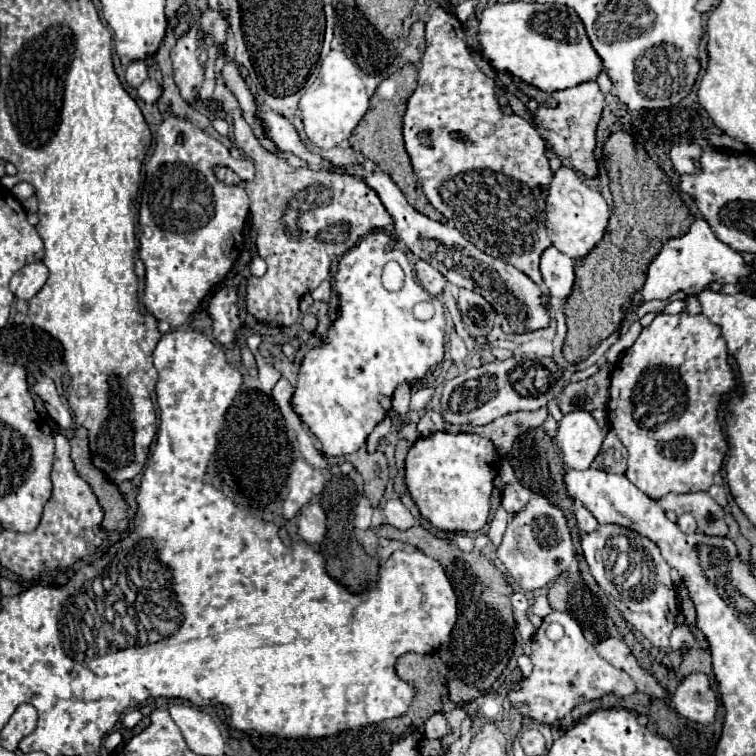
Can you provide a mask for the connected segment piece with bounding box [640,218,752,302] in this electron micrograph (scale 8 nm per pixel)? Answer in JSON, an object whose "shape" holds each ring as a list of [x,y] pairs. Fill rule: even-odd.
{"shape":[[[696,218],[684,236],[672,238],[662,246],[660,254],[648,268],[648,278],[640,292],[640,300],[642,302],[668,300],[678,290],[682,290],[686,296],[696,296],[704,290],[704,286],[708,286],[712,282],[720,282],[720,284],[732,282],[734,284],[740,278],[748,276],[750,272],[752,270],[744,262],[740,252],[736,252],[730,246],[726,246],[724,242],[720,242],[714,236],[714,232],[710,230],[706,220]]]}

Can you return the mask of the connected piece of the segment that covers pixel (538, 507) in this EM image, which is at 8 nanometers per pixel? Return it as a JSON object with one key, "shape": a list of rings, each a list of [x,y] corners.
{"shape":[[[534,496],[528,506],[518,512],[506,528],[504,540],[498,546],[498,558],[522,590],[538,590],[564,574],[574,560],[574,546],[564,514],[546,498]]]}

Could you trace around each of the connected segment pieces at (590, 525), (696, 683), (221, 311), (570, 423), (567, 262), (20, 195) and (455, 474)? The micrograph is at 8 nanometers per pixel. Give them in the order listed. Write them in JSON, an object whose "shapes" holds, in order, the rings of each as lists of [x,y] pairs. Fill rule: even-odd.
{"shapes":[[[[576,504],[576,522],[578,522],[578,528],[582,534],[590,534],[598,526],[596,518],[582,504]]],[[[690,674],[682,680],[672,696],[674,710],[698,724],[712,724],[716,714],[716,694],[706,674]]],[[[226,286],[220,288],[208,304],[208,314],[212,318],[212,336],[224,348],[232,348],[236,344],[236,332],[242,328],[236,300],[238,300],[236,288]]],[[[578,410],[566,414],[556,432],[556,444],[562,450],[564,464],[572,470],[586,470],[600,452],[604,434],[590,412]]],[[[550,246],[544,250],[540,260],[540,270],[544,276],[544,284],[550,288],[552,296],[566,300],[572,294],[574,286],[574,260]]],[[[18,182],[10,192],[12,192],[20,202],[24,202],[26,198],[30,198],[30,196],[34,194],[34,186],[28,184],[28,182]]],[[[432,432],[430,436],[420,436],[412,448],[406,454],[406,466],[404,466],[404,476],[406,476],[406,486],[408,492],[418,506],[420,514],[440,530],[450,530],[450,532],[478,532],[482,526],[488,522],[490,514],[490,496],[494,488],[494,478],[498,476],[500,470],[500,454],[496,446],[492,444],[490,438],[484,438],[480,434],[468,434],[468,432]]]]}

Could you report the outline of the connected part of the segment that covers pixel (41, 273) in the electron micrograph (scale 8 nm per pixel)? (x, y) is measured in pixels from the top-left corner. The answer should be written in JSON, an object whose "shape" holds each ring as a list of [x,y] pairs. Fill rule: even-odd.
{"shape":[[[42,262],[26,264],[22,270],[18,270],[10,280],[10,290],[16,298],[30,300],[48,280],[48,268]]]}

